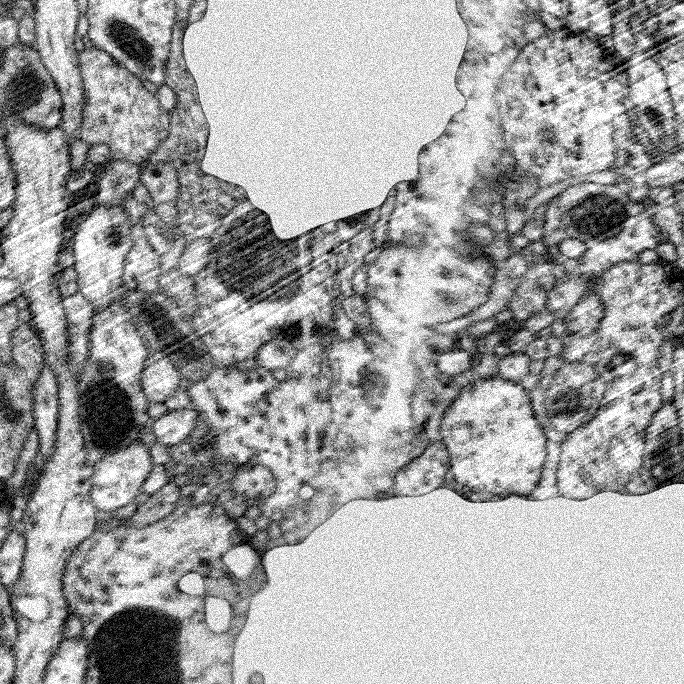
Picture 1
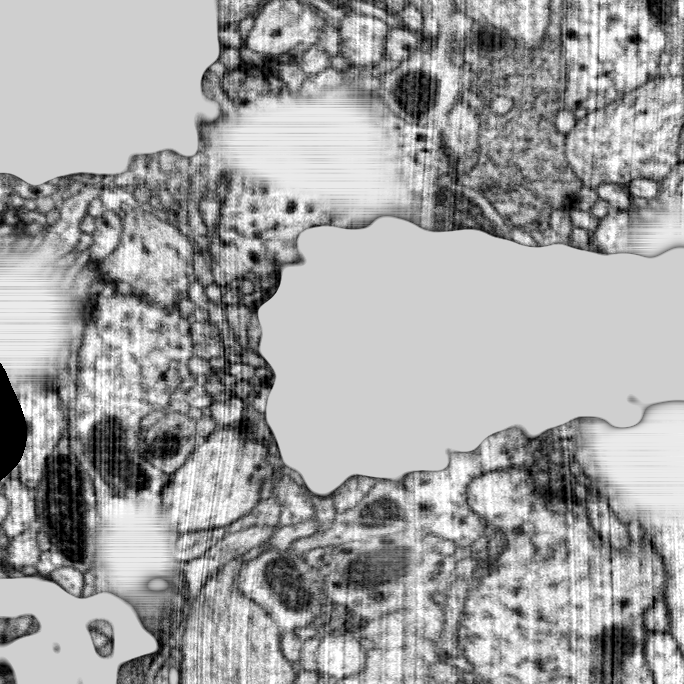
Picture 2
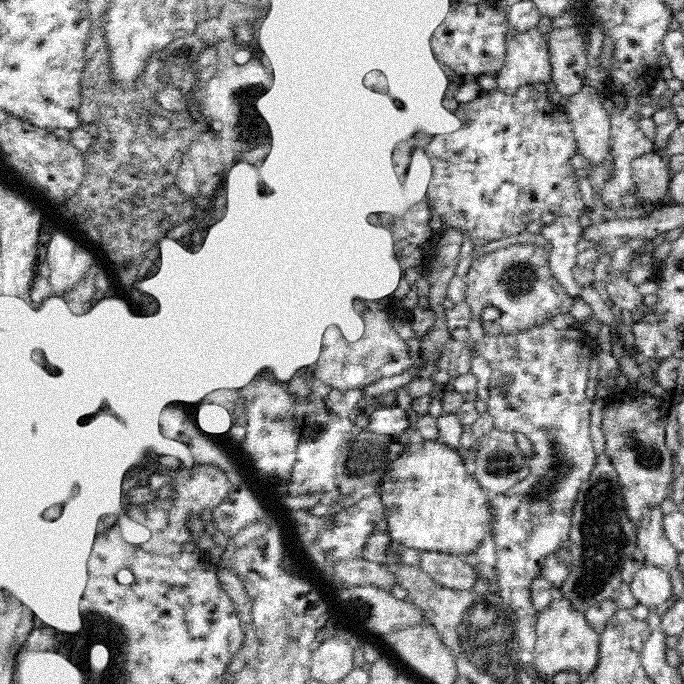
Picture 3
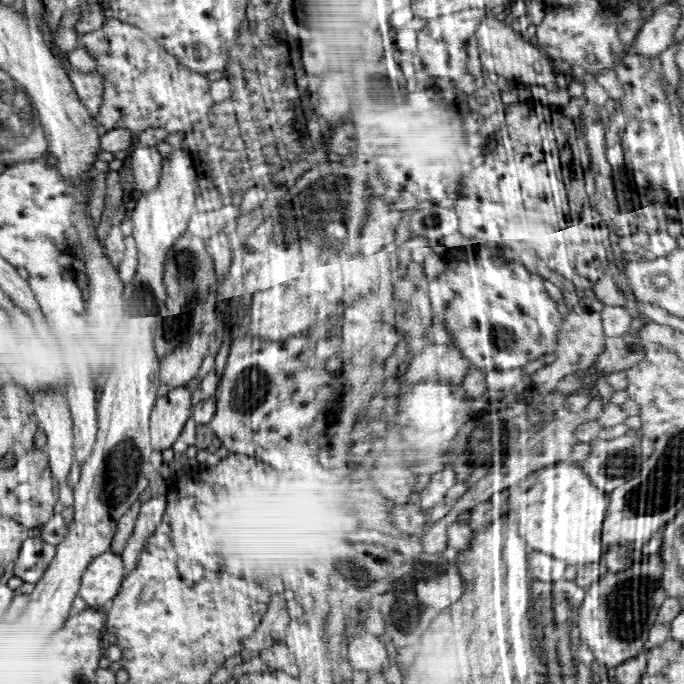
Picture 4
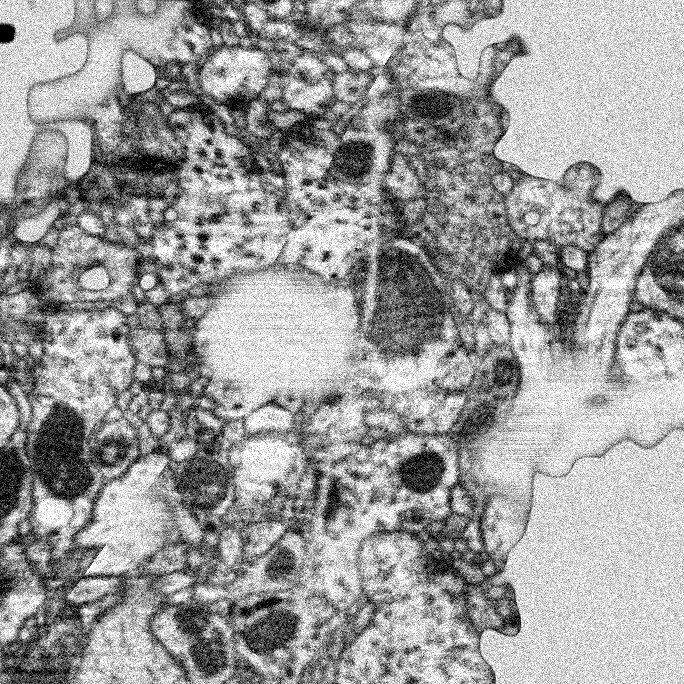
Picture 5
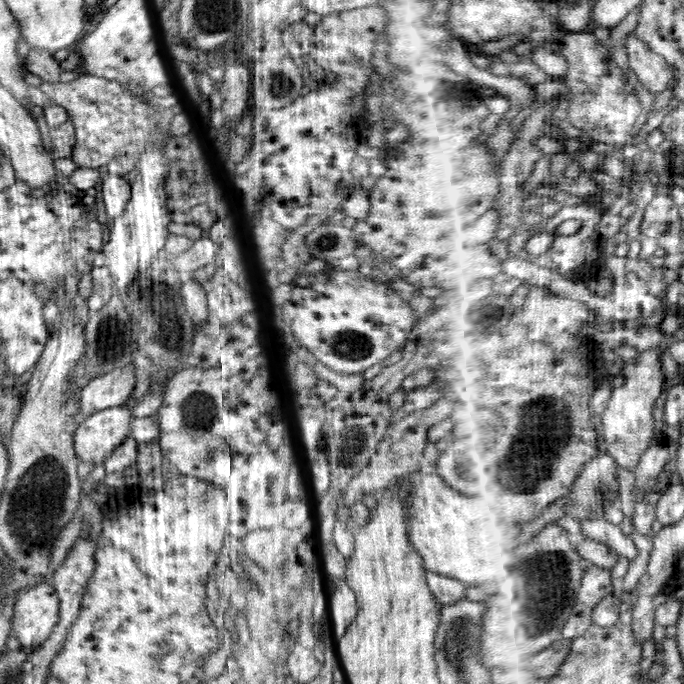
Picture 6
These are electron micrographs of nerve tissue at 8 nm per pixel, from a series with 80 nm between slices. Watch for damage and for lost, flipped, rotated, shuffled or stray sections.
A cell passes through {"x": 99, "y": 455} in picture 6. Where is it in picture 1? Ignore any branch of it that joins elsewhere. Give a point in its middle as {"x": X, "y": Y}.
{"x": 118, "y": 476}

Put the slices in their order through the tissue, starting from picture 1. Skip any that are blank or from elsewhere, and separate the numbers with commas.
1, 3, 2, 5, 4, 6

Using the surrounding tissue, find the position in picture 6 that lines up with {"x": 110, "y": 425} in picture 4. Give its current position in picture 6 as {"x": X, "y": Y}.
{"x": 24, "y": 450}

